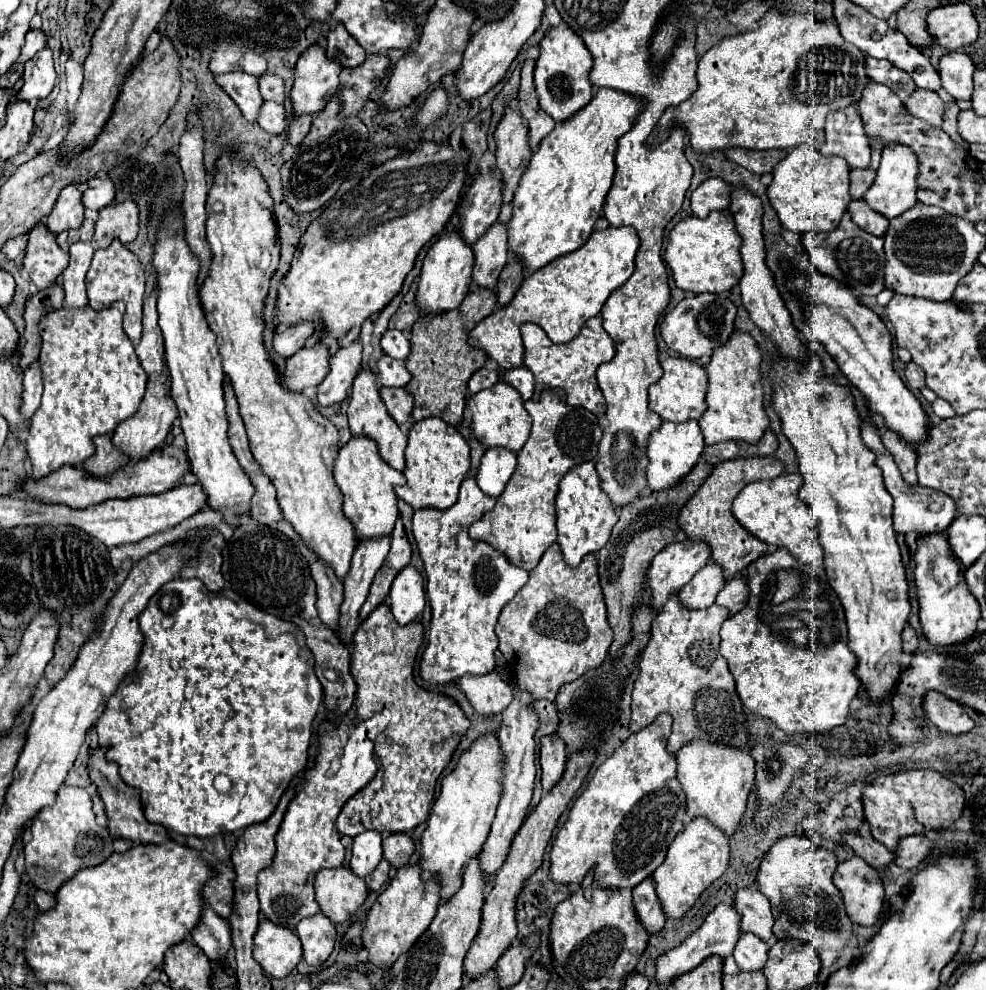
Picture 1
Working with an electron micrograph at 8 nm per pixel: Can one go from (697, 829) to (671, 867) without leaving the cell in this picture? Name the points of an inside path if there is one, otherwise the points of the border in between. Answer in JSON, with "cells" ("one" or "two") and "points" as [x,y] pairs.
{"cells":"one","points":[[682,849]]}

